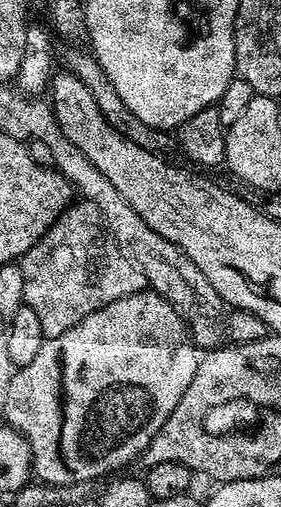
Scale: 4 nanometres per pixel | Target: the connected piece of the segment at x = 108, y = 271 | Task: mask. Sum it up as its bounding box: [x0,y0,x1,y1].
[20,199,147,339]

